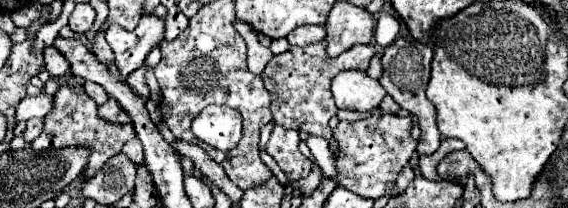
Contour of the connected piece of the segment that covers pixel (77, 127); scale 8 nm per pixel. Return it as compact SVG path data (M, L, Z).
M62 79L60 89L54 95L54 107L44 117L44 129L40 137L32 141L32 149L34 151L46 151L50 147L52 149L64 149L64 147L88 149L88 165L80 173L80 181L84 183L84 179L92 179L92 175L96 175L96 171L100 171L100 167L112 155L116 155L126 141L134 137L136 137L136 131L130 123L120 125L120 123L108 123L106 119L100 119L98 105L94 103L94 99L88 99L82 83L78 83L76 79Z

